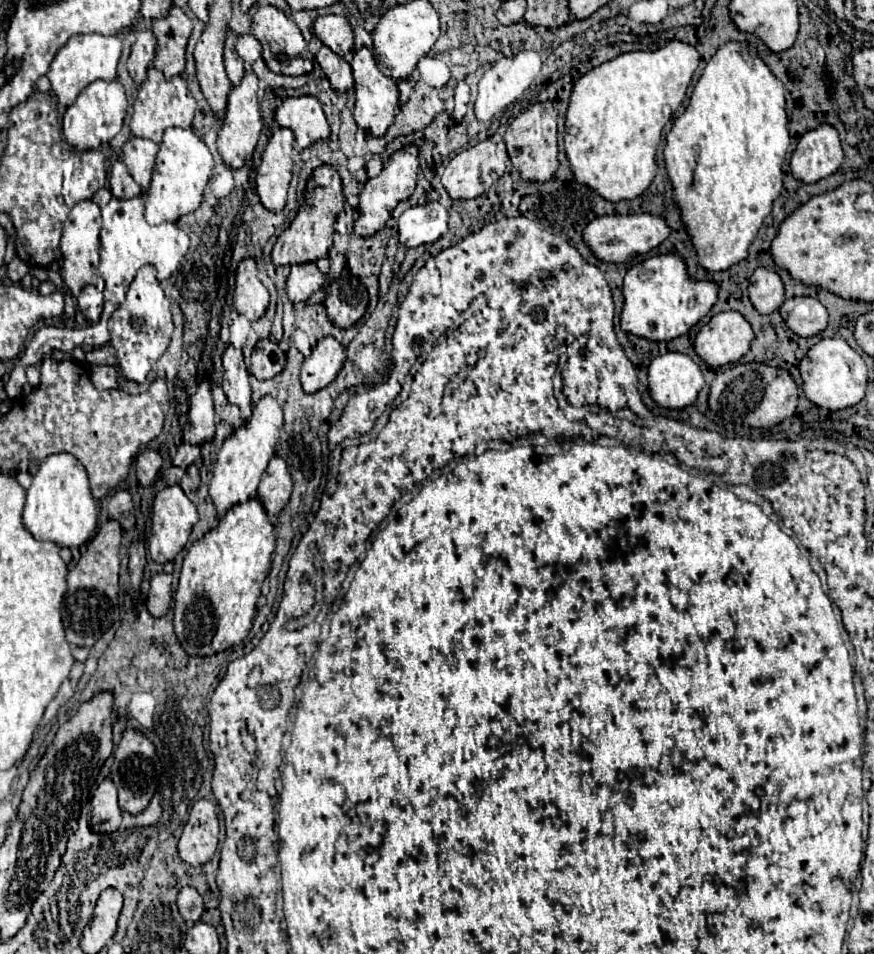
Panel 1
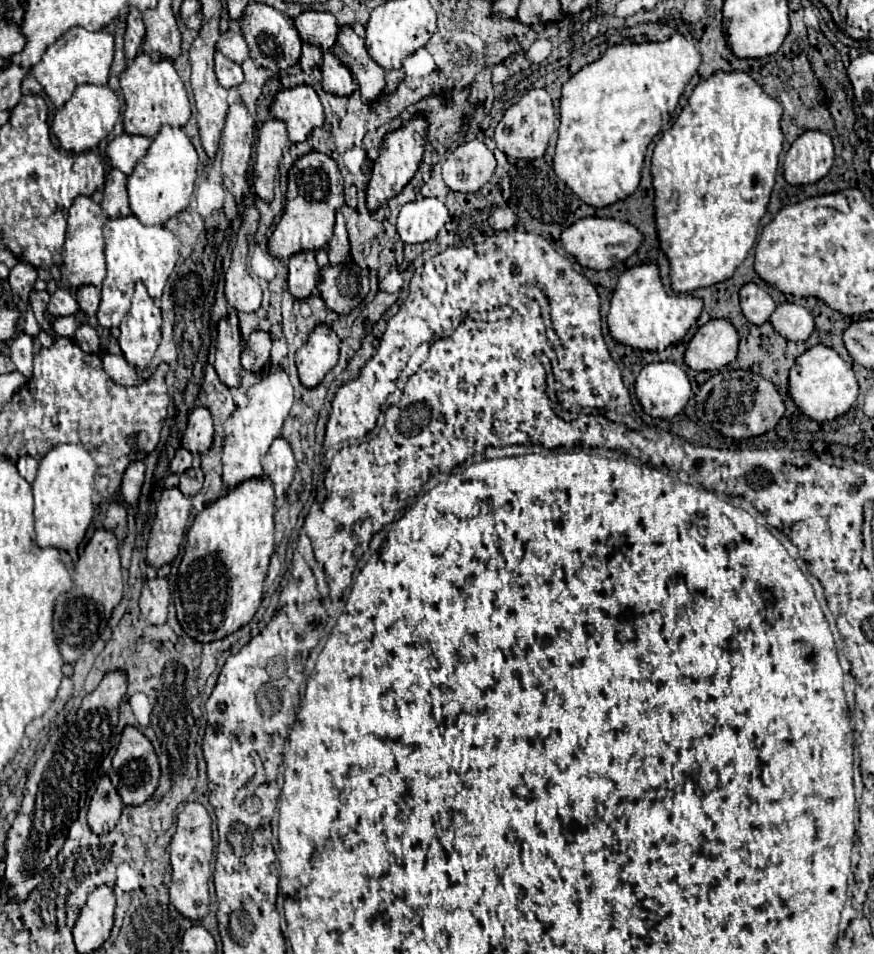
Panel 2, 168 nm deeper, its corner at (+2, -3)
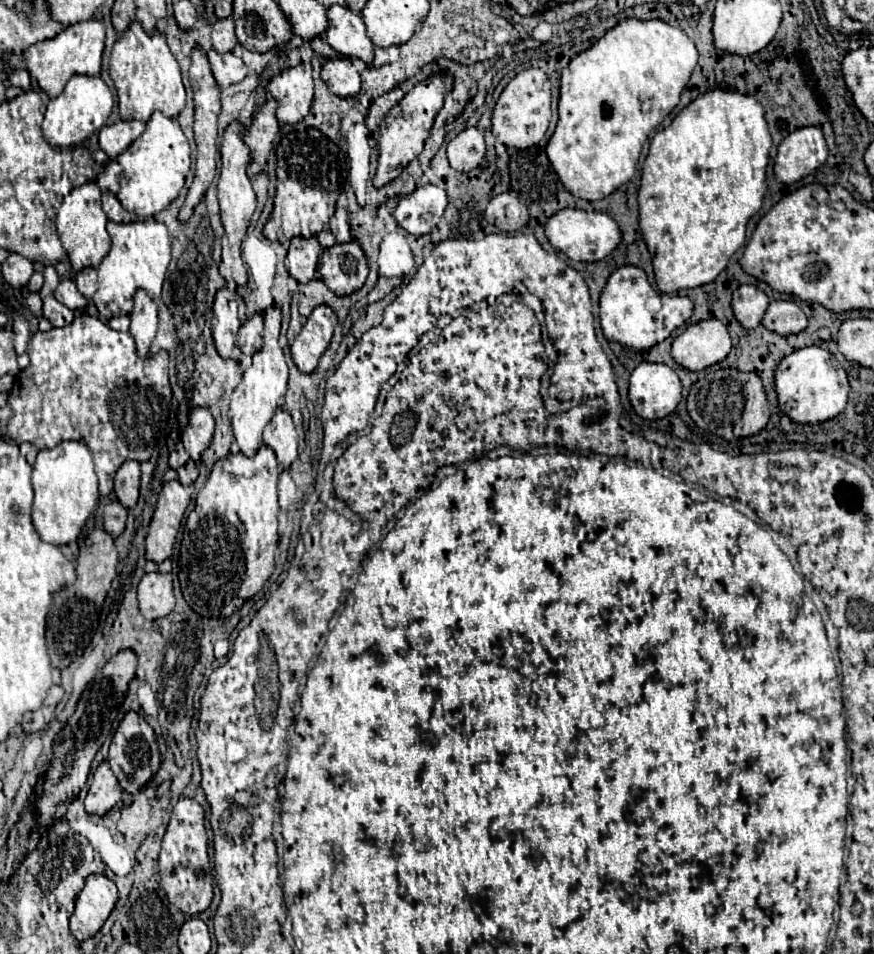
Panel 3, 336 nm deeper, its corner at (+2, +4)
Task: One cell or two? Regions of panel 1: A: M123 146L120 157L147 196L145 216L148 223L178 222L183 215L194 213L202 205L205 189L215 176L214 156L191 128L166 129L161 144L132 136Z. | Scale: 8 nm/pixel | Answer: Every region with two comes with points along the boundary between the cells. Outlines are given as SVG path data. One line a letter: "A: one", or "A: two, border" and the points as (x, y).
A: two, border (159, 144), (159, 149), (155, 156), (155, 164), (152, 169), (151, 181), (144, 191)

